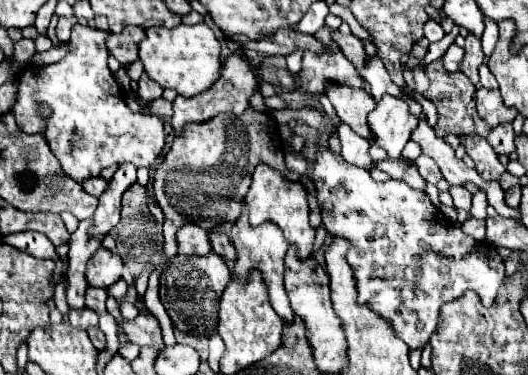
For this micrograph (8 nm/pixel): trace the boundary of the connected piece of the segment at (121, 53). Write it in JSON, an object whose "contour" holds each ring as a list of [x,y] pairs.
{"contour":[[[127,26],[119,36],[109,34],[109,52],[121,62],[121,66],[127,66],[137,60],[137,44],[143,38],[143,28]]]}

